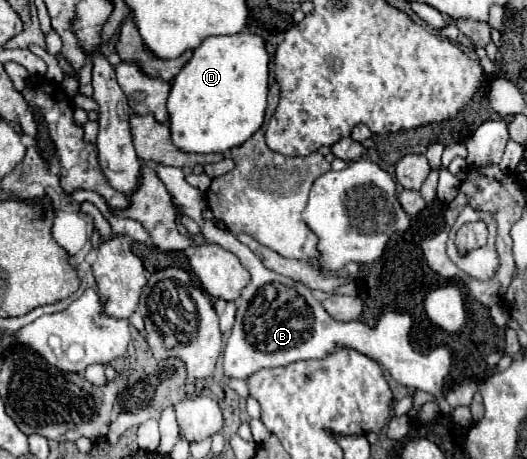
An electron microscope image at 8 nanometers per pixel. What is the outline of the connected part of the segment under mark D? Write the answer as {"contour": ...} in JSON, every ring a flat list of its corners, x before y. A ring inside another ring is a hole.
{"contour":[[235,33,235,35,217,35,207,37,197,49,193,49,193,57,179,71,179,75,171,83,171,93,167,101,169,123,173,143,187,153,227,153,229,149,245,143,261,125,267,107,267,91,269,91,269,53,265,49,265,41,253,33]]}

